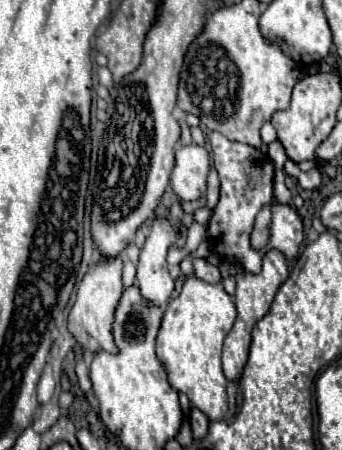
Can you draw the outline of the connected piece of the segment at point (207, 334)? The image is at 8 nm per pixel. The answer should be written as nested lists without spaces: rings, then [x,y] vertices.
[[[187,277],[179,297],[167,303],[157,335],[157,357],[161,359],[169,385],[185,393],[193,407],[203,411],[209,421],[219,421],[227,413],[227,379],[221,371],[221,343],[237,319],[233,299],[221,283],[211,285],[197,277]]]

